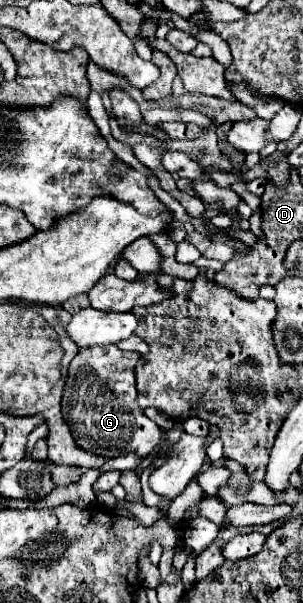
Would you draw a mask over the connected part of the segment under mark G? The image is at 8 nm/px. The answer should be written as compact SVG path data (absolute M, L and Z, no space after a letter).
M108 344L108 346L80 348L74 360L70 362L68 380L62 396L62 416L70 426L72 436L80 448L86 448L88 452L94 452L106 458L120 456L132 450L140 456L140 460L144 460L162 442L162 430L150 418L144 416L142 408L136 402L136 370L134 368L138 360L140 360L138 352L124 352L118 346Z

